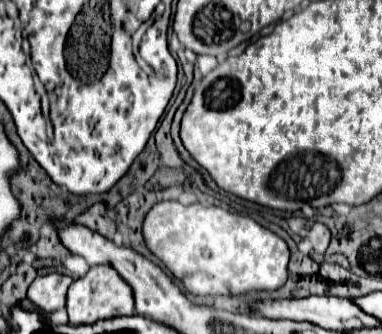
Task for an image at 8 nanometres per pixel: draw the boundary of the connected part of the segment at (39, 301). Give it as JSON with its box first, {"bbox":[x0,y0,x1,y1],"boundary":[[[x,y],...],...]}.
{"bbox":[28,274,72,314],"boundary":[[[46,274],[36,278],[28,288],[28,300],[44,314],[64,308],[66,290],[72,284],[70,276],[64,274]]]}

